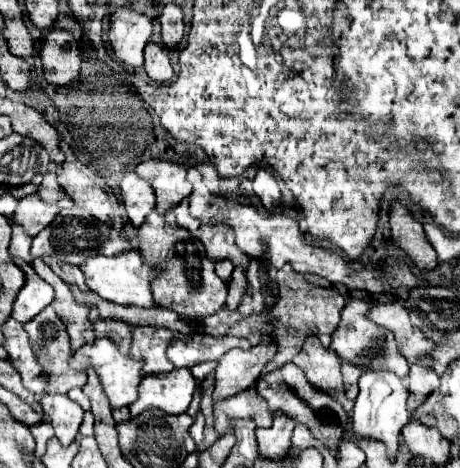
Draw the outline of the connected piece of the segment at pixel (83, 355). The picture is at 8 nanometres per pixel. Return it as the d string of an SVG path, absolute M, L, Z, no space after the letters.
M101 338L101 340L95 340L93 344L87 344L83 346L81 350L77 350L77 354L71 356L69 360L69 366L73 370L87 370L87 368L93 368L103 384L103 392L107 394L109 402L111 402L111 408L117 410L117 408L123 408L123 406L129 406L137 400L137 386L141 382L141 362L137 360L131 360L127 354L121 354L117 350L117 346L109 340L109 338Z

